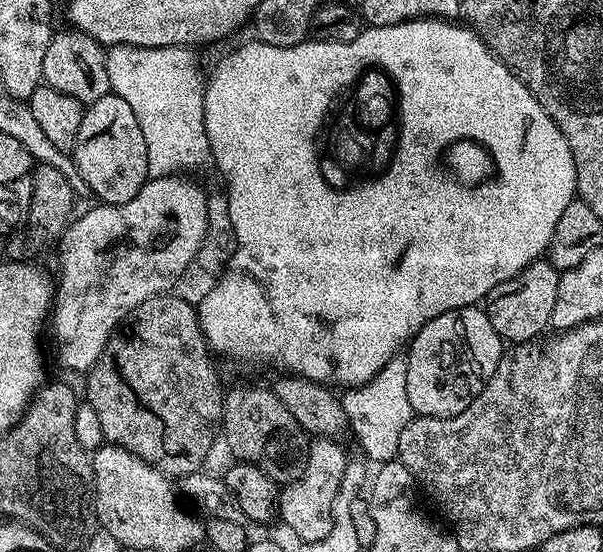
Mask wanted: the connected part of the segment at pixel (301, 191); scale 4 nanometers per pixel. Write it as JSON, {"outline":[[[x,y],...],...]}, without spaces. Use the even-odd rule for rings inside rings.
{"outline":[[[431,17],[429,19],[413,19],[407,23],[397,23],[387,27],[367,26],[360,33],[360,37],[356,37],[356,41],[351,43],[307,41],[291,47],[277,47],[276,45],[268,45],[267,43],[259,43],[257,41],[249,42],[244,44],[243,47],[236,48],[231,55],[226,55],[219,61],[218,68],[210,75],[210,80],[209,77],[205,80],[204,94],[202,96],[204,101],[204,129],[206,130],[208,145],[210,146],[210,159],[212,163],[218,166],[218,171],[222,174],[223,181],[226,182],[225,214],[230,218],[234,226],[234,256],[230,259],[230,265],[215,282],[219,283],[202,300],[197,300],[196,303],[198,323],[202,326],[204,337],[219,356],[221,356],[220,354],[231,355],[232,358],[243,359],[246,363],[271,363],[274,367],[282,367],[278,369],[281,369],[283,372],[301,376],[303,379],[313,379],[315,383],[323,385],[339,383],[342,389],[358,387],[361,383],[372,381],[372,377],[376,377],[376,373],[380,373],[380,369],[384,369],[386,362],[392,356],[399,354],[409,344],[410,340],[418,334],[418,330],[424,325],[428,325],[428,321],[432,321],[436,317],[440,317],[440,313],[448,313],[452,309],[481,304],[486,296],[490,294],[490,291],[496,289],[496,285],[516,277],[528,264],[541,260],[547,254],[552,241],[552,233],[556,229],[556,221],[560,221],[560,217],[564,214],[564,209],[568,209],[568,205],[574,202],[578,194],[576,161],[572,157],[572,149],[568,145],[564,133],[554,124],[552,117],[548,117],[548,113],[542,108],[537,97],[515,77],[514,72],[509,71],[490,52],[488,45],[479,37],[477,31],[465,25],[459,25],[454,21]],[[350,55],[362,55],[362,59],[374,59],[374,63],[382,63],[382,67],[390,67],[390,71],[394,71],[394,75],[398,75],[398,79],[402,79],[402,111],[406,111],[406,135],[399,135],[402,143],[394,151],[398,155],[398,163],[385,164],[387,169],[390,170],[390,175],[386,175],[386,179],[382,179],[382,183],[374,183],[374,187],[362,187],[362,191],[350,191],[350,195],[330,195],[330,191],[326,191],[326,187],[322,187],[322,179],[318,179],[318,171],[314,171],[314,154],[316,153],[310,151],[310,135],[314,135],[314,127],[318,127],[318,119],[322,119],[322,111],[326,111],[326,103],[330,103],[330,95],[334,95],[334,91],[338,91],[338,87],[342,87],[342,83],[346,83],[346,79],[352,79]],[[462,135],[470,135],[470,191],[466,191],[466,187],[458,187],[458,183],[454,183],[454,179],[450,179],[450,175],[446,175],[446,167],[448,165],[448,158],[444,157],[447,154],[446,143],[454,143],[454,139],[462,139]]]}

